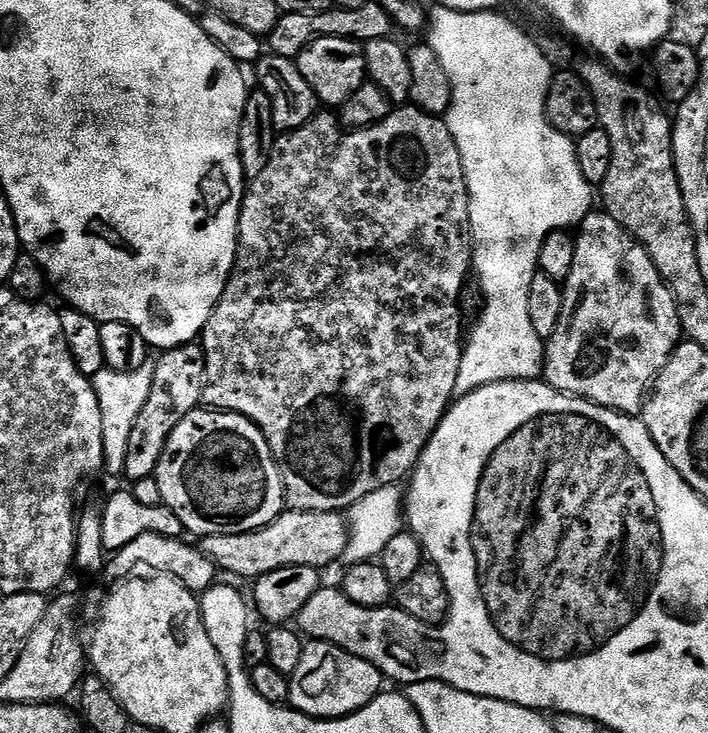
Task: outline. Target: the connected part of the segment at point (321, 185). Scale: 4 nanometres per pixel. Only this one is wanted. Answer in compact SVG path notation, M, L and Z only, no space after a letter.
M400 106L400 107L397 107L397 108L396 108L396 109L395 109L395 110L392 110L392 111L389 111L389 114L388 114L388 116L387 116L387 117L386 117L386 118L385 118L385 120L383 120L383 121L382 121L382 122L378 122L378 123L377 123L377 124L372 124L372 125L371 125L371 126L370 126L370 127L368 127L368 128L357 128L357 129L355 129L355 130L345 130L345 129L344 129L344 128L343 128L343 127L342 127L342 125L341 125L341 123L340 123L340 121L339 121L339 119L337 119L337 117L336 117L336 116L335 116L335 115L333 115L333 113L332 113L332 116L331 116L331 114L330 114L330 113L328 113L328 112L331 112L331 111L328 111L328 110L320 110L320 111L317 111L317 113L316 113L316 115L314 115L314 116L311 116L311 118L310 118L310 119L308 119L308 121L306 121L306 122L305 122L305 124L304 124L304 125L302 125L302 126L301 126L301 127L300 127L300 128L296 128L296 129L295 129L295 130L293 130L293 131L292 131L292 132L285 132L285 133L283 133L283 134L280 134L280 135L277 135L277 137L276 137L276 141L275 141L275 142L274 142L274 146L273 146L273 147L272 147L272 153L271 153L271 154L270 154L270 162L266 162L266 166L265 166L265 167L264 167L264 169L262 169L262 174L258 174L258 178L254 178L254 179L253 179L253 180L251 180L251 181L250 181L250 183L249 183L249 184L248 184L248 185L247 185L247 188L246 188L246 191L245 191L245 194L244 194L244 200L243 200L243 202L241 202L241 203L240 203L240 232L239 232L239 233L238 233L238 235L236 235L236 261L235 261L235 262L234 262L234 266L233 266L233 267L232 267L232 272L231 272L231 273L230 273L230 275L228 275L228 281L227 281L227 282L226 282L226 286L225 286L225 287L224 287L224 293L223 293L223 294L222 294L222 298L221 298L221 299L220 299L220 301L219 301L219 302L217 302L217 303L216 303L216 305L215 305L215 306L214 306L214 310L213 310L213 311L212 311L212 313L211 313L211 314L210 314L210 318L209 318L209 319L208 319L208 321L207 321L207 322L206 322L206 326L205 326L205 327L204 327L204 331L203 331L203 333L202 333L202 347L203 347L203 349L204 349L204 357L205 357L205 358L206 358L206 378L205 378L205 379L204 379L204 399L203 399L203 401L202 401L202 404L203 404L203 407L204 407L204 408L205 408L205 409L208 409L208 410L219 410L219 411L222 411L222 412L233 412L233 413L234 413L234 414L238 414L238 415L239 415L239 416L245 416L245 418L247 418L247 420L249 420L249 421L250 421L250 422L254 422L254 423L255 423L255 424L257 424L257 426L258 426L258 427L259 427L259 428L260 428L260 429L261 429L261 430L262 430L262 434L263 434L263 435L264 435L264 437L265 437L265 438L266 438L266 442L267 442L267 443L268 443L268 445L269 445L269 446L270 446L270 454L271 454L271 455L272 455L272 457L273 457L273 458L274 458L274 462L275 462L275 463L276 463L276 465L277 465L277 466L278 466L278 470L279 470L279 471L280 471L280 477L281 477L281 478L282 478L282 482L283 482L283 483L284 483L284 499L285 499L285 501L286 501L286 504L287 504L287 507L288 507L288 508L289 508L289 509L291 509L291 511L293 511L293 512L340 512L340 511L341 511L341 510L347 510L347 509L349 509L349 508L351 508L351 507L352 507L352 505L354 505L354 504L357 504L357 502L358 502L358 501L359 501L359 500L361 500L361 499L362 499L362 498L366 498L366 494L374 494L374 490L382 490L382 489L383 489L383 488L385 488L385 487L386 487L386 486L390 486L390 485L391 485L391 484L395 484L395 485L399 485L399 484L400 484L400 483L401 483L401 482L404 482L404 481L407 481L407 480L408 480L408 479L409 479L409 476L410 476L410 473L411 473L411 471L412 471L412 469L413 469L413 468L415 468L415 467L416 467L416 463L418 463L418 462L419 462L419 460L420 460L420 455L422 455L422 454L423 454L423 452L424 452L424 448L425 448L425 447L426 447L426 446L427 446L427 444L428 444L428 440L429 440L429 438L430 438L430 437L431 437L431 436L433 436L433 435L434 435L434 433L435 433L435 432L436 432L436 427L438 427L438 426L439 426L439 425L440 425L440 423L441 423L441 422L442 422L442 418L443 418L443 417L444 417L444 416L445 416L445 415L446 415L446 413L447 413L447 412L448 412L448 410L449 410L449 407L450 407L450 405L451 405L451 404L452 404L452 403L453 403L453 400L454 400L454 397L455 397L455 396L456 396L456 383L457 383L457 382L458 382L458 370L459 370L459 369L460 369L460 367L462 367L462 365L463 365L463 364L464 364L464 350L465 350L465 347L466 347L466 344L465 344L465 341L464 341L464 340L463 340L463 339L462 339L462 332L461 332L461 336L460 336L460 295L462 295L462 294L463 294L463 292L464 292L464 283L466 283L466 282L467 282L467 280L470 280L470 273L471 273L471 272L472 272L472 227L471 227L471 226L470 226L470 202L469 202L469 201L468 201L468 183L467 183L467 182L466 182L466 178L465 178L465 177L464 177L464 167L463 167L463 166L462 166L462 158L461 158L461 157L460 157L460 155L459 155L459 154L458 154L458 146L457 146L457 145L456 145L456 143L455 143L455 142L454 142L454 138L453 138L453 137L452 137L452 135L451 135L451 134L450 134L450 130L449 130L449 129L448 129L448 125L447 125L447 123L445 123L445 121L444 121L444 120L443 120L443 119L441 119L441 117L438 117L438 116L432 116L432 115L430 115L430 113L428 113L428 112L424 112L424 111L423 111L423 110L421 110L421 109L420 109L420 108L417 108L417 107L415 107L415 106Z

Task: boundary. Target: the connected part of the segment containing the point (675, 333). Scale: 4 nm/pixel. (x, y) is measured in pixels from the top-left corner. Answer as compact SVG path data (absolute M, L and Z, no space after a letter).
M594 210L578 226L574 239L576 242L574 266L570 270L566 283L563 285L563 290L565 296L572 296L572 304L576 304L576 300L580 300L580 304L584 304L584 308L580 308L580 316L576 316L576 324L572 324L572 332L576 332L576 336L572 336L572 352L580 352L580 344L584 344L584 332L592 332L592 336L596 336L596 332L600 332L600 336L604 336L604 352L608 352L608 356L604 356L604 368L596 368L596 372L592 372L592 376L580 376L580 372L568 372L568 376L564 376L564 380L556 380L556 385L564 384L564 389L576 388L576 396L579 396L581 400L589 400L592 404L610 408L613 412L622 412L626 416L639 417L645 399L656 383L657 376L667 366L669 360L672 359L672 352L675 351L682 340L682 329L678 318L676 299L672 297L672 291L664 285L664 280L658 274L658 270L654 266L652 259L646 254L646 250L629 234L628 229L614 221L614 218L607 212Z

